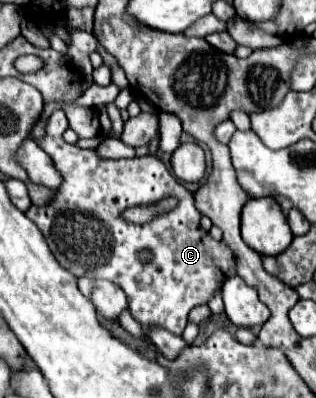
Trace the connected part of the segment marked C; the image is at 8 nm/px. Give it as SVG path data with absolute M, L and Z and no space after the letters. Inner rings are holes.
M64 114L60 116L62 118L48 118L44 138L36 140L36 144L52 158L56 170L62 176L62 184L58 186L60 196L56 196L52 202L44 206L32 204L24 214L40 228L44 240L48 242L60 266L64 266L76 278L88 276L88 278L110 280L122 290L126 286L140 286L140 288L150 290L154 296L162 298L164 300L164 326L162 328L180 336L182 330L186 328L188 312L194 306L208 304L210 298L220 290L220 286L228 278L236 276L236 256L232 256L234 252L224 240L214 240L208 230L200 228L200 218L194 206L194 196L172 176L172 172L162 164L160 158L148 156L148 154L142 158L136 156L136 158L122 158L122 160L100 158L96 150L84 150L84 148L64 142L62 134L68 128L68 120ZM166 196L174 196L178 204L174 206L174 210L158 214L152 222L130 224L122 218L124 210L140 206L140 204L158 204ZM142 250L152 252L150 266L140 264L138 254Z

